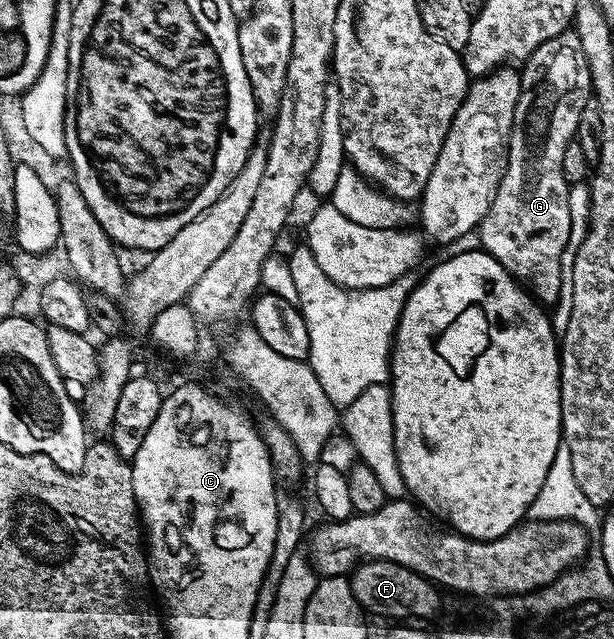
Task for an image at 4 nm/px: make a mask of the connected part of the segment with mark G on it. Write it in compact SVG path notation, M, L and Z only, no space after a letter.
M568 28L553 40L545 40L541 48L531 53L521 70L519 97L515 99L515 115L511 135L507 141L507 167L499 177L499 187L491 207L477 227L481 247L491 254L522 284L544 307L554 307L562 288L561 256L569 240L571 221L563 161L565 148L576 141L583 109L592 97L589 64L581 52L581 40L574 28Z

